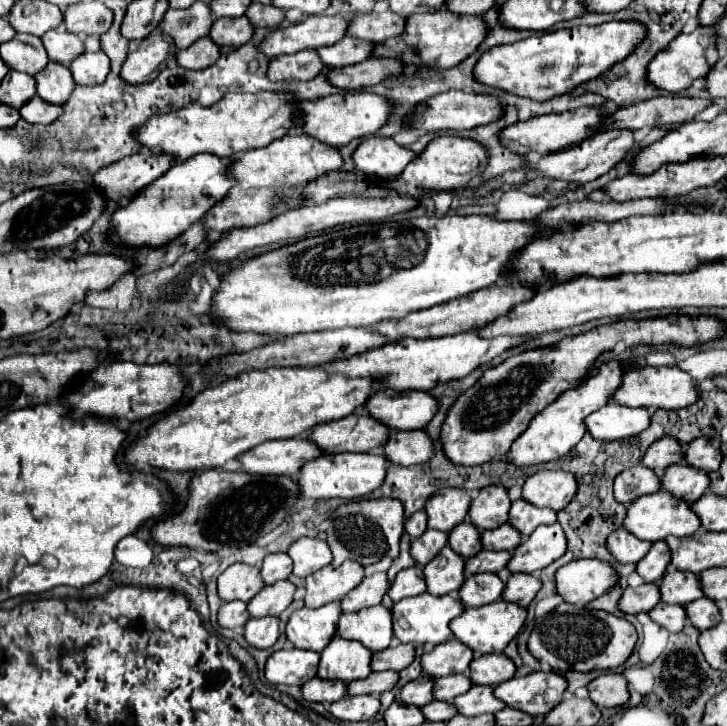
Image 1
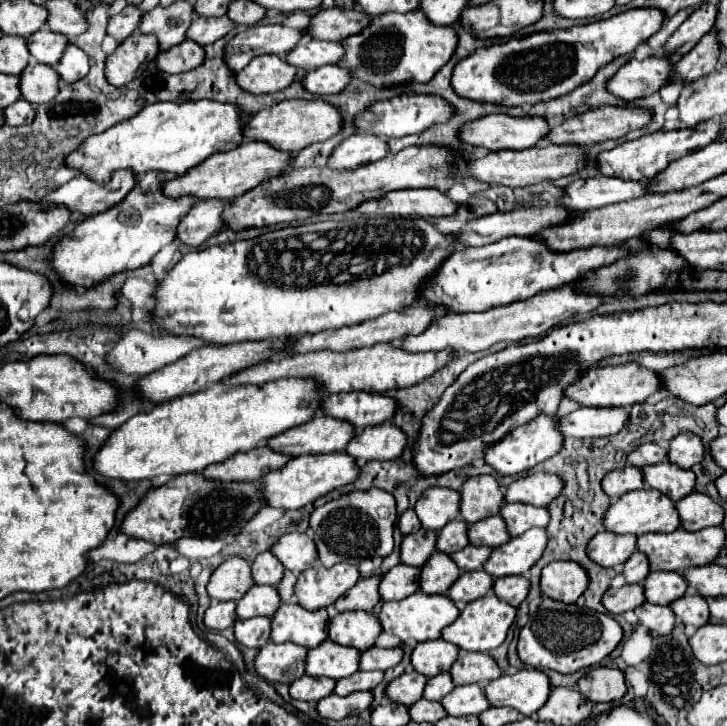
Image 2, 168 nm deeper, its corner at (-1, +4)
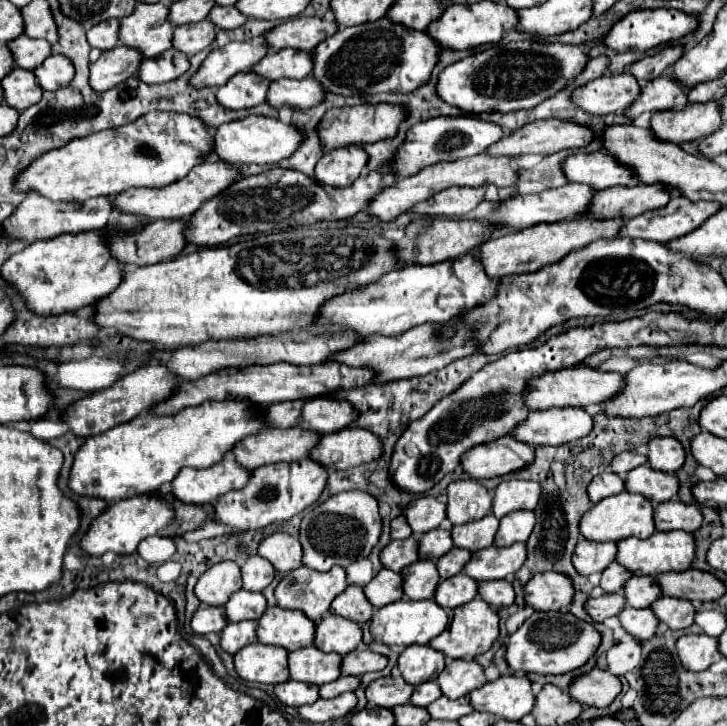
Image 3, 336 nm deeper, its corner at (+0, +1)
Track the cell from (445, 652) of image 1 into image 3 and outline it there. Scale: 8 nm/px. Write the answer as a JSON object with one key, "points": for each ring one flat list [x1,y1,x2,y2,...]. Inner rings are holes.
{"points":[[410,645,400,653,398,669,402,677,410,685,420,685,426,681,432,681,442,673,444,669,444,653,438,653,430,645]]}

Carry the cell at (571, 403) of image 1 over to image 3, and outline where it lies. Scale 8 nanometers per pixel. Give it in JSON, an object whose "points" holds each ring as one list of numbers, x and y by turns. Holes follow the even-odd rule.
{"points":[[506,435,496,441,478,445,462,457,464,471,474,479,502,477,528,467,534,461,534,445,524,445]]}

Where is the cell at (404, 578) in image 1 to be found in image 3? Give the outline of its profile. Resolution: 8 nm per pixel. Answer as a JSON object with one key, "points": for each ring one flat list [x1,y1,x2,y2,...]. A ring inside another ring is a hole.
{"points":[[382,569,364,587,364,593,366,593,368,601,374,607,390,605,390,603,394,603,394,601,398,601,398,599,404,597,404,593,402,593,402,575,394,573,394,571,388,571,388,569]]}

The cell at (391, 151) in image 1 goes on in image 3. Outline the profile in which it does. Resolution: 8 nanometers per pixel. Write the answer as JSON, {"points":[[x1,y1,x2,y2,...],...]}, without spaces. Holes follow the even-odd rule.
{"points":[[346,145,346,149,332,149,320,157,314,179,322,185,342,189,352,185,366,165,368,157,362,145]]}

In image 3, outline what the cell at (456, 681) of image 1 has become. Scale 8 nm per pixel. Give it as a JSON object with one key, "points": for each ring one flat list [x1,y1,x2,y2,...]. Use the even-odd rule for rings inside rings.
{"points":[[426,681,426,683,422,683,422,685,418,685,418,687,414,689,410,703,412,703,412,705,426,707,426,705,430,705,432,701,436,701,440,695,442,695,442,691,438,689,436,681]]}

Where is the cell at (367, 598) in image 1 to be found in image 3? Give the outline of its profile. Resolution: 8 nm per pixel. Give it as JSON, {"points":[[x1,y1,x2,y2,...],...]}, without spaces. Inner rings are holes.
{"points":[[350,585,346,591,342,591,330,605,330,613,346,617,356,623,366,623,372,617,372,605,366,601,364,589,358,585]]}

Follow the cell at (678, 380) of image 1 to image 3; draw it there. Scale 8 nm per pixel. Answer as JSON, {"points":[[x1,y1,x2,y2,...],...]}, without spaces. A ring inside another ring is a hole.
{"points":[[586,365,562,369,556,373,546,373,534,381,530,381,528,393,526,393,526,405,530,409,550,409,550,407,588,407,588,405,602,405,610,401,610,397,616,397,622,391,624,375,622,373,610,373,602,369,590,369]]}

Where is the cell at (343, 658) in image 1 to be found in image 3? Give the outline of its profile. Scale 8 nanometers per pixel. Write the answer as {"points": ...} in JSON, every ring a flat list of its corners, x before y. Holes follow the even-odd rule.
{"points":[[304,647,288,655,290,677,302,683,324,685,342,675,342,657,338,653,322,653,320,649]]}

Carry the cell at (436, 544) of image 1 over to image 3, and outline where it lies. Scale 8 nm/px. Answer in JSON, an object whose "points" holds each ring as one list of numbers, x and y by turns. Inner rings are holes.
{"points":[[408,537,404,541,390,541,390,545,382,549,380,559,386,569,392,571,406,569,406,565,418,561,418,539]]}

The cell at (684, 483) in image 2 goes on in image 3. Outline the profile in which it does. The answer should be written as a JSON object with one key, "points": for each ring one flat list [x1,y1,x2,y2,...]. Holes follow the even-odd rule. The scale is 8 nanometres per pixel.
{"points":[[640,465,632,469,626,477,626,491,640,493,646,499,650,499,654,505,674,499,678,495,678,489,680,489,680,481,676,473,662,473,650,469,648,465]]}

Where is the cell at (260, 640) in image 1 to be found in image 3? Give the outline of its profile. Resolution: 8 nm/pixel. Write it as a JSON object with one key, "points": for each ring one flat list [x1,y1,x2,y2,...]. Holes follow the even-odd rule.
{"points":[[240,621,240,623,228,623,222,631,222,639,220,645,222,649,226,649,228,653,236,653,238,649,244,649,244,645,250,645,256,639,256,629,258,623,256,621]]}

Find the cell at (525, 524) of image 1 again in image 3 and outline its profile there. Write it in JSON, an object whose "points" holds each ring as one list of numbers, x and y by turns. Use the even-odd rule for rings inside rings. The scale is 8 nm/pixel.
{"points":[[514,511,500,519,500,529,496,533,496,545,508,547,516,541,528,541,530,533,534,531,536,515,534,511]]}

